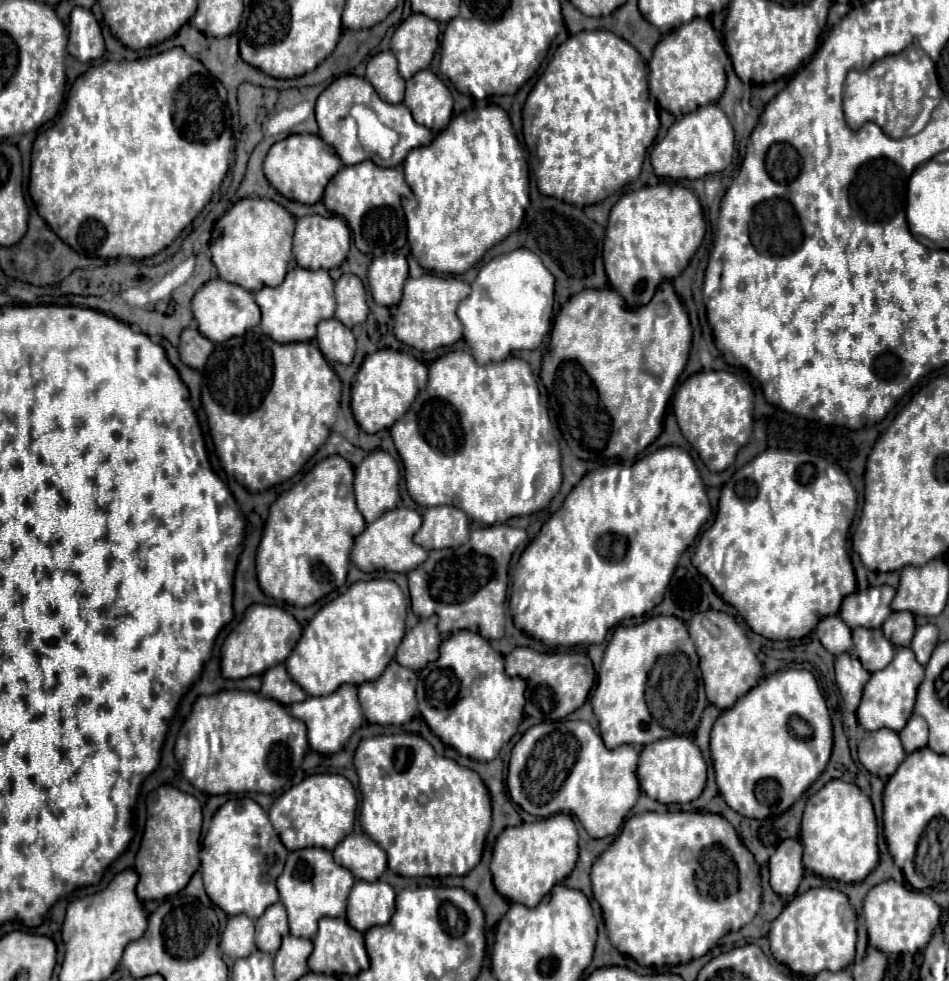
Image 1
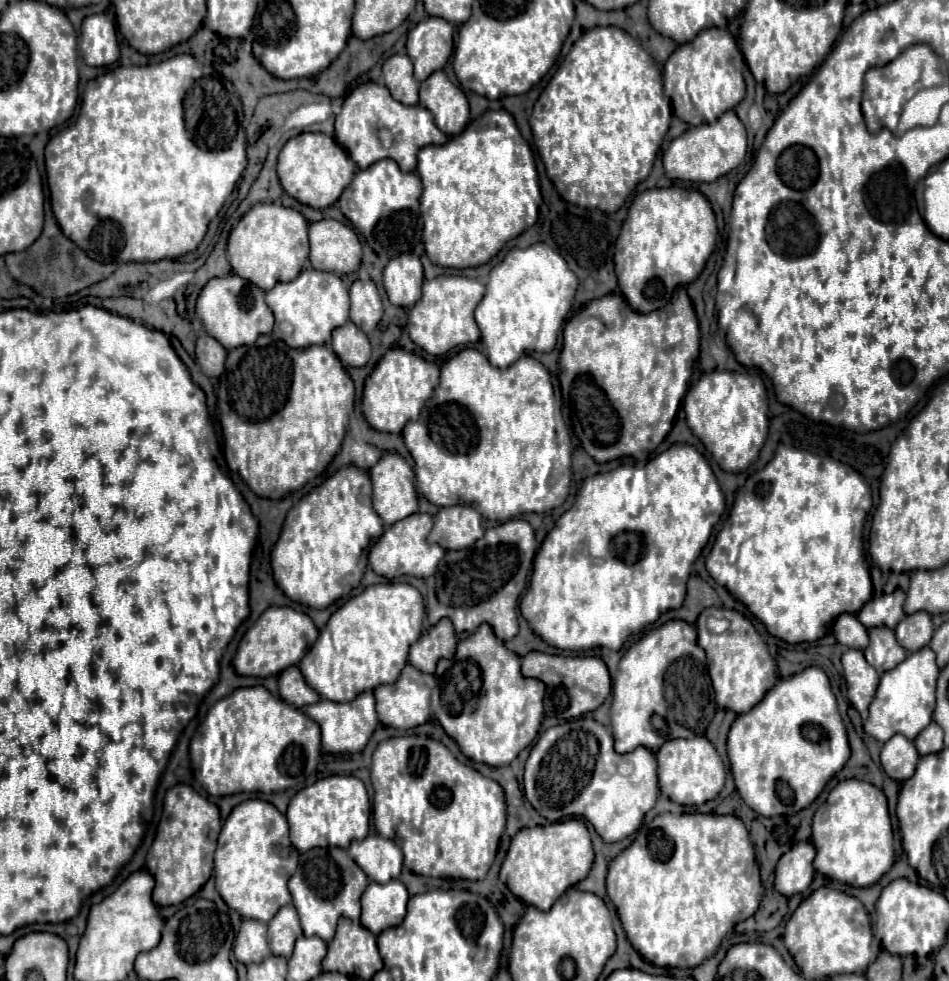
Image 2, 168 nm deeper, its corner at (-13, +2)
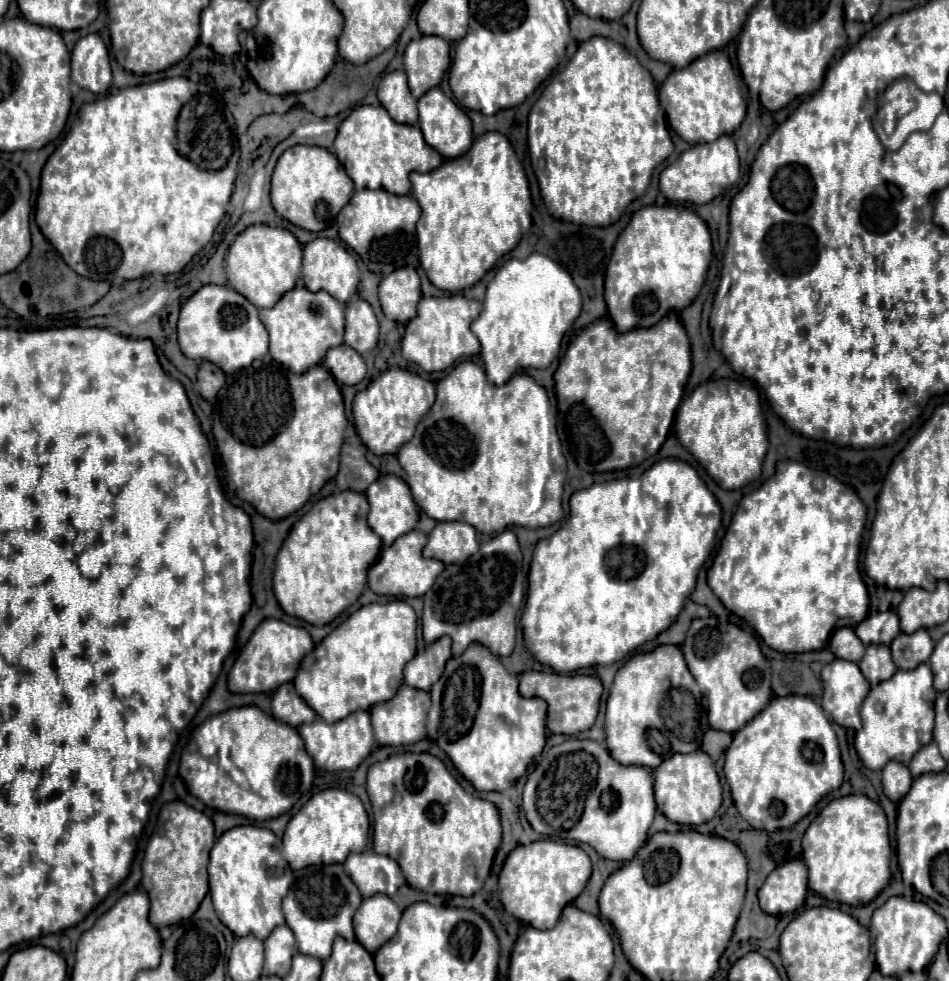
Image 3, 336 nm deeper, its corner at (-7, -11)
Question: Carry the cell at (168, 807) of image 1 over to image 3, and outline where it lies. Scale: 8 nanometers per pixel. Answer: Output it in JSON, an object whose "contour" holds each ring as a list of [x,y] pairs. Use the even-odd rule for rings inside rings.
{"contour":[[[184,801],[162,805],[142,861],[142,889],[150,895],[150,921],[154,927],[188,919],[198,909],[208,893],[206,865],[212,845],[214,823],[202,811],[196,811]]]}

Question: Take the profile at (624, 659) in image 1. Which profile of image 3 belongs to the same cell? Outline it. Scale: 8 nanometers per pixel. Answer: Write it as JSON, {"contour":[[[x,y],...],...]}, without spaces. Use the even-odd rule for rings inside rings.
{"contour":[[[658,645],[650,653],[636,653],[618,669],[606,703],[604,727],[608,749],[616,761],[654,769],[672,753],[692,753],[696,741],[694,729],[700,725],[704,733],[706,713],[702,713],[702,693],[678,645]]]}

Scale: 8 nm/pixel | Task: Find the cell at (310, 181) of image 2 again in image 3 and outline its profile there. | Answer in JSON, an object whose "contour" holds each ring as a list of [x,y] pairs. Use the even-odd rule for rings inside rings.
{"contour":[[[294,145],[286,149],[276,163],[276,169],[272,173],[270,197],[280,217],[302,229],[322,231],[334,223],[340,209],[348,203],[352,191],[352,179],[344,173],[344,167],[330,151],[326,151],[324,147]]]}

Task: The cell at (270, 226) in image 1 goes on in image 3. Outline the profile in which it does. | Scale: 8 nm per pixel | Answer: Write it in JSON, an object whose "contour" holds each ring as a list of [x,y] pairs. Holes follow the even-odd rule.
{"contour":[[[250,225],[236,237],[236,241],[230,245],[226,253],[228,285],[236,289],[240,295],[248,297],[248,301],[252,301],[252,305],[256,305],[258,309],[276,305],[276,301],[296,285],[300,269],[302,245],[290,231],[280,227]]]}

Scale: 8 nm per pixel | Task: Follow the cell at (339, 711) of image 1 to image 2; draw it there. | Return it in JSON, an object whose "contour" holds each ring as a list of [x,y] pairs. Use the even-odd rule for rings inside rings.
{"contour":[[[362,692],[358,694],[352,702],[330,702],[330,700],[320,700],[318,704],[310,704],[304,708],[306,716],[310,716],[314,722],[318,722],[322,730],[322,750],[332,752],[332,754],[356,754],[362,752],[368,740],[372,738],[372,732],[378,726],[378,716],[374,708],[374,694],[372,692]]]}

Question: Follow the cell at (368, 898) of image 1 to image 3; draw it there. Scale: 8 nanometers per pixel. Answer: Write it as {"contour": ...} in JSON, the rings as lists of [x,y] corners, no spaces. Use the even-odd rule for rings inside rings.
{"contour":[[[376,893],[366,897],[356,911],[354,917],[354,933],[356,939],[374,953],[396,935],[398,921],[400,921],[400,907],[384,893]]]}

